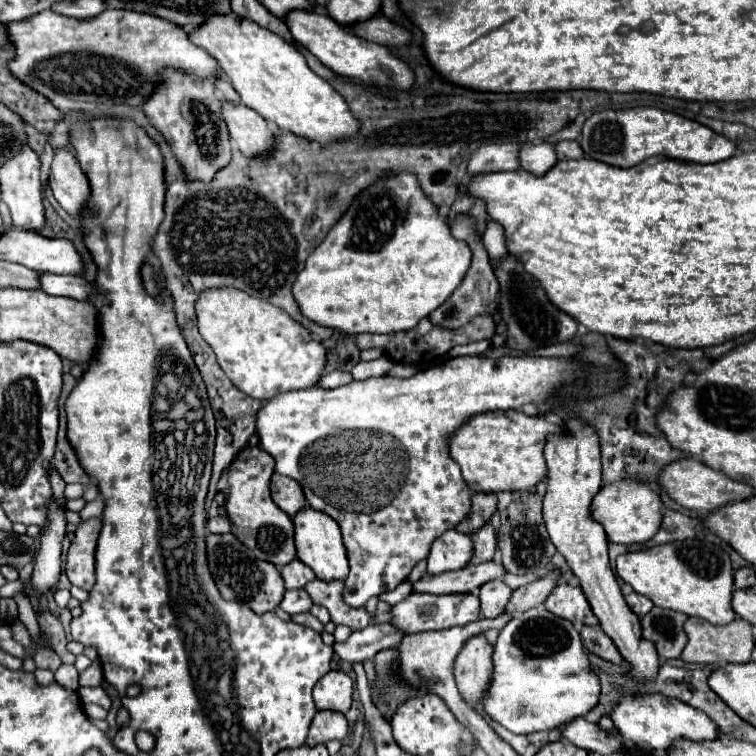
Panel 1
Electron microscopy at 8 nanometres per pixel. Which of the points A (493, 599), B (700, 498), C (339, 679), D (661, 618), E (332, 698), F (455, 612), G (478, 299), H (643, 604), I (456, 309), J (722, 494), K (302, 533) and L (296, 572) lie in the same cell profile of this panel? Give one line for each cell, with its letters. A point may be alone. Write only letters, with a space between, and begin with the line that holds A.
A
B J
C E
D
F
G I
H
K
L

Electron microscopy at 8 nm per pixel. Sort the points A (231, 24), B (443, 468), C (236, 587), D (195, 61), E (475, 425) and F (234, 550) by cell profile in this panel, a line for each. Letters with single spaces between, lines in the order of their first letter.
A
B
C F
D
E

